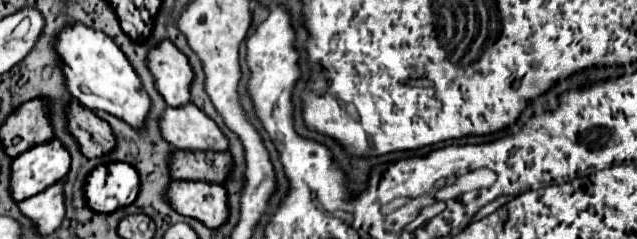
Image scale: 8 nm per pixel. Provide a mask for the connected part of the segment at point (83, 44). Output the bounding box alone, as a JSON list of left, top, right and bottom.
[56,22,150,128]

